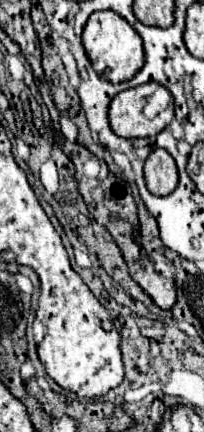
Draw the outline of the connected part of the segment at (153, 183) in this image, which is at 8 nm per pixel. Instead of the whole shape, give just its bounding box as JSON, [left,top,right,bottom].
[145,148,179,196]

